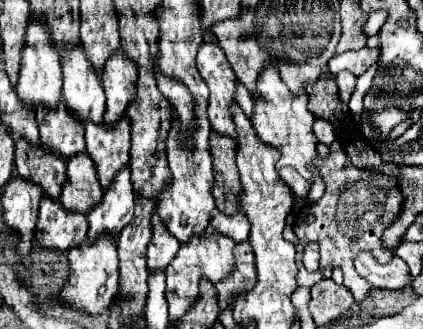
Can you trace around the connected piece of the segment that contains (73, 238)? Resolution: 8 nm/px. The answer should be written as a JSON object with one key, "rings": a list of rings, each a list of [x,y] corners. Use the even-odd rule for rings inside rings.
{"rings":[[[41,199],[35,233],[39,245],[47,249],[71,249],[87,241],[87,227],[83,213],[67,213],[59,199]]]}

